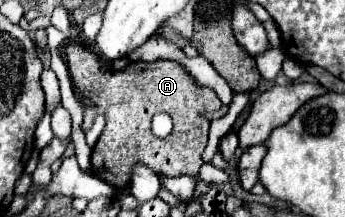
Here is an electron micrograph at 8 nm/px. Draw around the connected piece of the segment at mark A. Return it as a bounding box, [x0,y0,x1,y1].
[65,41,221,191]

